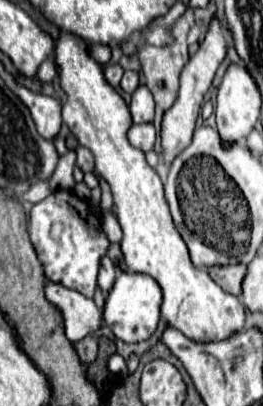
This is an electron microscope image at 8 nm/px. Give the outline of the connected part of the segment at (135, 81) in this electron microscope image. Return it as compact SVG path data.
M125 71L121 79L121 89L127 93L133 93L135 87L139 87L139 73L137 71Z

